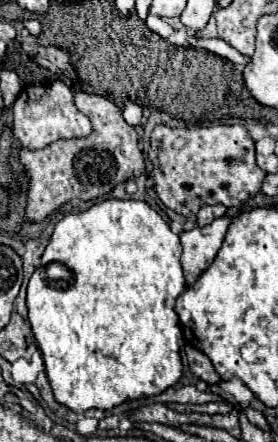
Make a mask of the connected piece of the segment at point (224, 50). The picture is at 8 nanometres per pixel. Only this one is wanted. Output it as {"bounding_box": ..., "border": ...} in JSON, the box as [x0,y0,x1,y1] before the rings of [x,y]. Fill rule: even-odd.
{"bounding_box":[189,36,249,64],"border":[[[189,36],[189,44],[191,46],[201,46],[225,60],[231,60],[235,64],[247,64],[249,58],[245,58],[243,54],[239,54],[235,48],[231,48],[229,44],[225,44],[221,38],[201,38],[201,36]]]}

